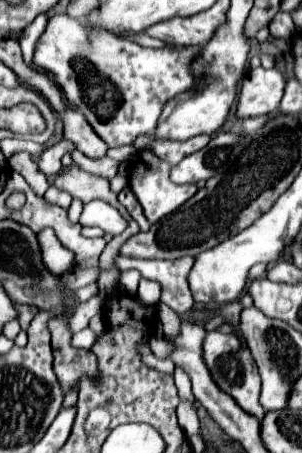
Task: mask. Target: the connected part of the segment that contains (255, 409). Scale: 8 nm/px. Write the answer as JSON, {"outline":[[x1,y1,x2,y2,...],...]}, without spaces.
{"outline":[[214,331,214,333,208,333,206,339,204,339,204,361,214,377,214,381,218,383,218,387,222,391,226,391,228,395,234,397,234,401,244,409,248,411,250,415,254,415,256,419,262,419,264,417,264,409,260,405,260,373,258,373,258,367,256,367,256,361,252,359,250,351,246,345,242,345,240,337,238,335,226,335,226,333,220,333,220,331]]}

